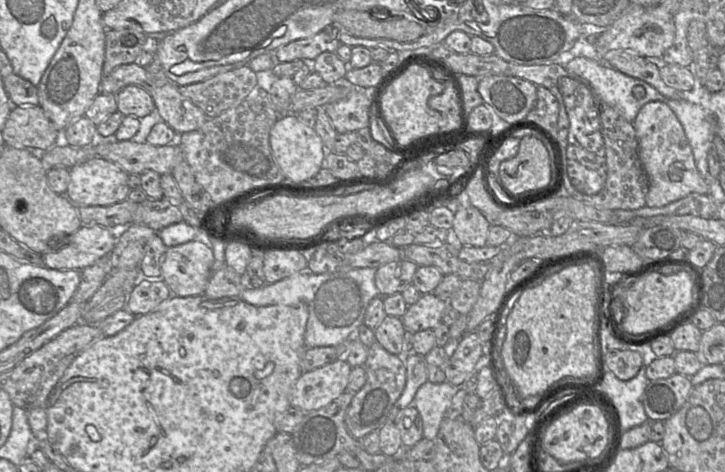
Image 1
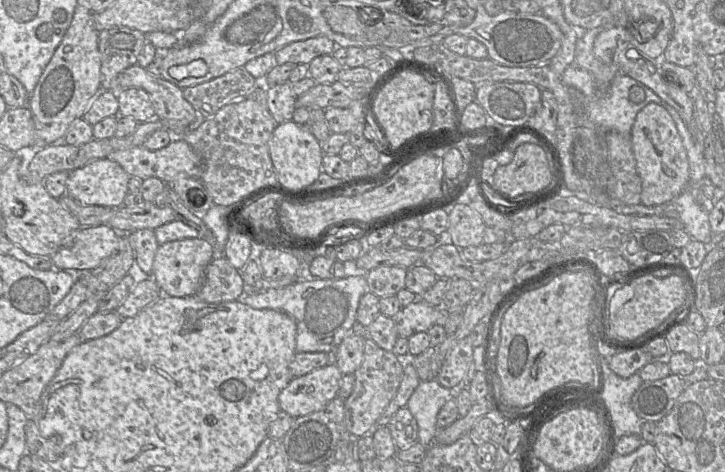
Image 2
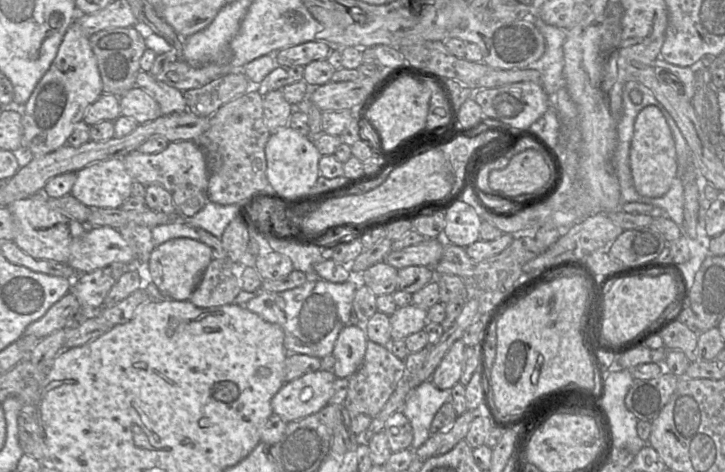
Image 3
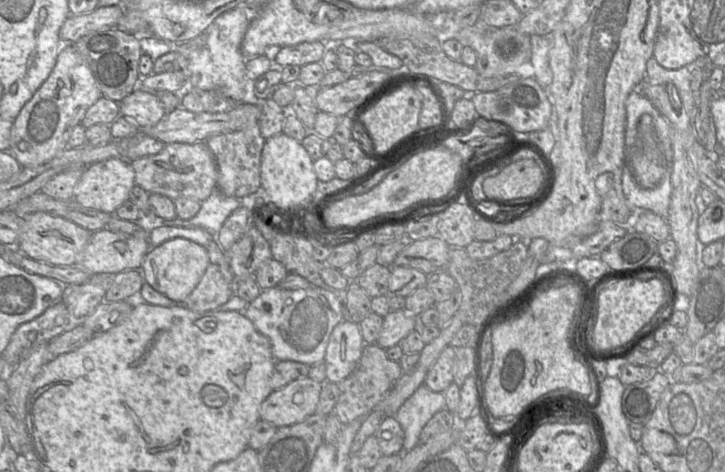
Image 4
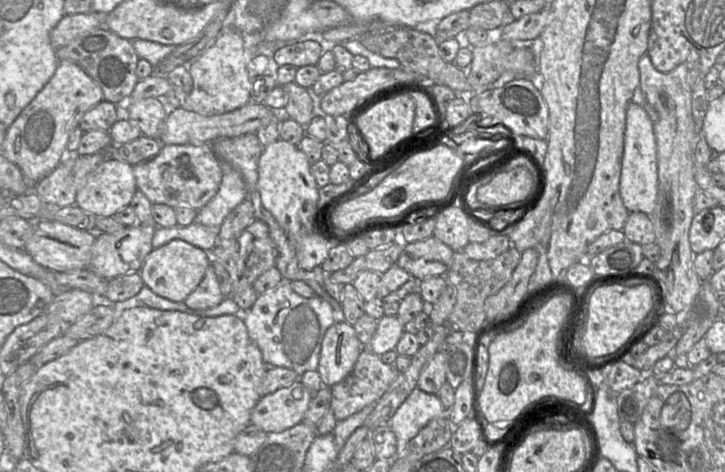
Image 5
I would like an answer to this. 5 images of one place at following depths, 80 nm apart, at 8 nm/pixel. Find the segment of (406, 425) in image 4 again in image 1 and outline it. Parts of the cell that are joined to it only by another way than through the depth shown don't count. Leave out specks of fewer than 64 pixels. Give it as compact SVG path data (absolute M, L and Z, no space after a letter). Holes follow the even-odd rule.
M425 382L416 392L412 406L420 414L423 426L423 438L434 440L438 435L442 420L451 405L458 387L449 382Z

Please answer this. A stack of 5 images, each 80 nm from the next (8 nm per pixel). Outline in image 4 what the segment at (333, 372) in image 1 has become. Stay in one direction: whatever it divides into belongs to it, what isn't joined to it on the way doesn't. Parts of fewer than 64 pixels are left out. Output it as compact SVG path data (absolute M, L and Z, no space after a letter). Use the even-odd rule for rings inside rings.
M309 377L297 379L273 391L260 406L260 420L277 428L304 421L315 414L322 383Z

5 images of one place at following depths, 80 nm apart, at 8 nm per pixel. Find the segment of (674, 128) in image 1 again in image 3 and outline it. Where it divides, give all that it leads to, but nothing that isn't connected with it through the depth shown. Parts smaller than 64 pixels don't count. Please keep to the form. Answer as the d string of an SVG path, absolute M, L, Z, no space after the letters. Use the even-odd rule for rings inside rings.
M649 105L638 113L634 123L629 157L633 184L637 193L642 197L658 198L663 196L670 189L673 180L678 177L678 161L674 138L663 113L658 107Z

